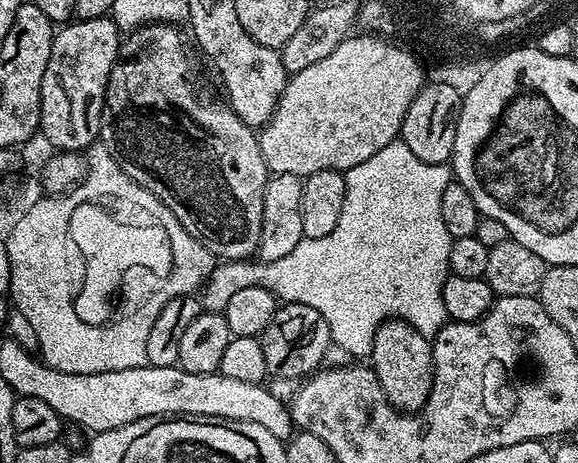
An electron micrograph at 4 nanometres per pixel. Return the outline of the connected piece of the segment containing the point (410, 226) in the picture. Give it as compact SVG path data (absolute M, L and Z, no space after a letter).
M394 141L383 145L383 149L379 149L379 153L375 153L372 157L367 157L367 161L362 161L359 165L352 167L351 170L344 172L344 177L345 196L343 197L343 213L339 213L339 222L336 223L335 229L331 229L331 233L327 233L327 237L301 239L299 245L295 245L295 249L291 249L291 253L287 253L287 257L283 257L274 263L250 261L247 259L218 262L208 279L205 280L203 290L200 292L199 298L202 308L207 311L224 312L227 301L231 301L231 296L234 293L239 293L239 289L262 287L273 292L274 296L281 303L311 305L315 309L319 309L319 317L323 317L323 321L327 321L327 329L329 330L332 346L336 350L338 347L339 350L346 351L349 355L365 355L365 357L372 356L373 338L379 329L379 325L385 322L386 319L402 319L404 323L409 323L419 333L430 337L437 336L447 322L447 316L443 309L443 293L441 290L446 279L451 274L449 258L451 257L451 245L454 241L447 233L447 225L443 225L443 212L439 205L443 201L443 189L447 189L447 185L451 182L450 168L443 163L431 165L427 161L419 161L419 157L415 157L415 153L411 153L411 149L407 149L405 143Z

